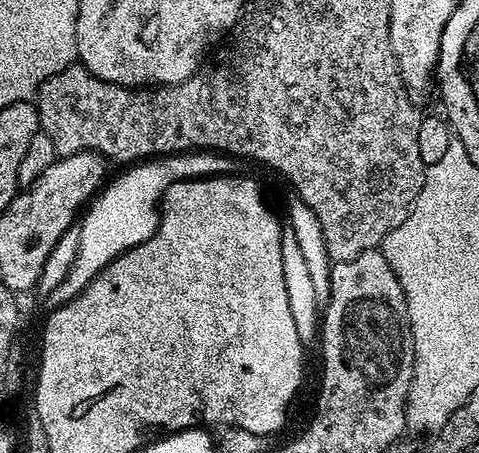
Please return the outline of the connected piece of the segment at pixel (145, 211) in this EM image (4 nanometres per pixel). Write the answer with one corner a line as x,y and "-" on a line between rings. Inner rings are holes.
181,152
173,156
164,156
150,161
147,176
147,184
143,180
134,180
131,176
119,176
115,181
112,179
111,200
106,200
103,194
96,195
90,201
89,207
82,213
79,229
79,249
73,258
73,266
69,266
69,274
59,283
52,292
46,293
48,309
54,310
63,304
68,304
77,294
85,290
85,286
103,269
110,260
115,260
122,252
128,252
133,246
145,242
155,232
156,217
158,217
161,208
161,192
164,186
172,184
175,180
198,180
208,176
238,176
244,171
244,161
242,159
226,155
222,152

